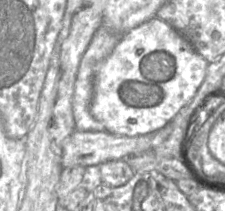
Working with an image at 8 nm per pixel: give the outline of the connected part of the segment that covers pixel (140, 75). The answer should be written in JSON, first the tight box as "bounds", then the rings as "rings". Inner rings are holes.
{"bounds":[90,17,208,137],"rings":[[[153,17],[125,33],[114,47],[111,54],[99,65],[94,77],[94,93],[90,105],[90,112],[92,116],[104,126],[105,131],[112,134],[133,137],[154,132],[169,123],[175,115],[192,100],[205,79],[208,65],[207,60],[193,48],[186,38],[161,19]]]}

